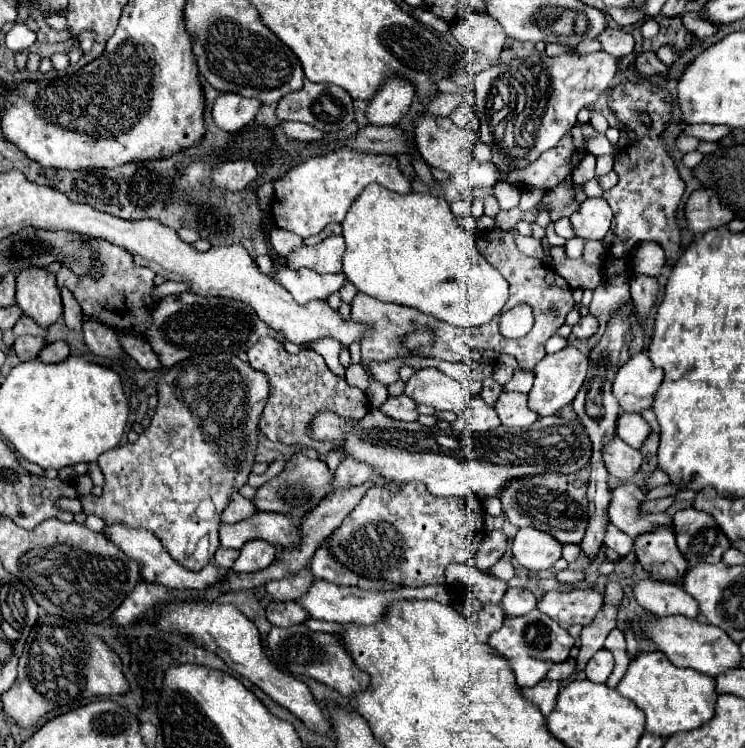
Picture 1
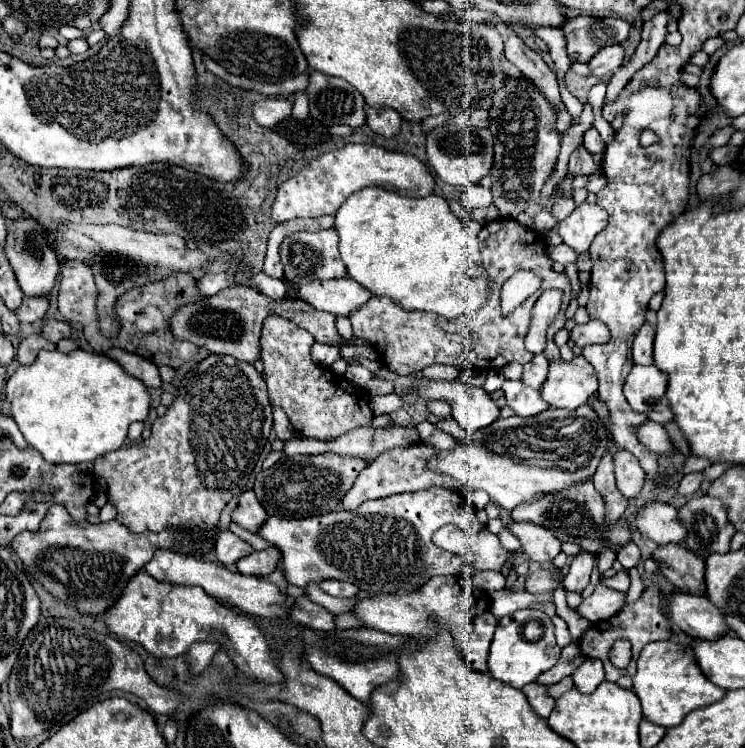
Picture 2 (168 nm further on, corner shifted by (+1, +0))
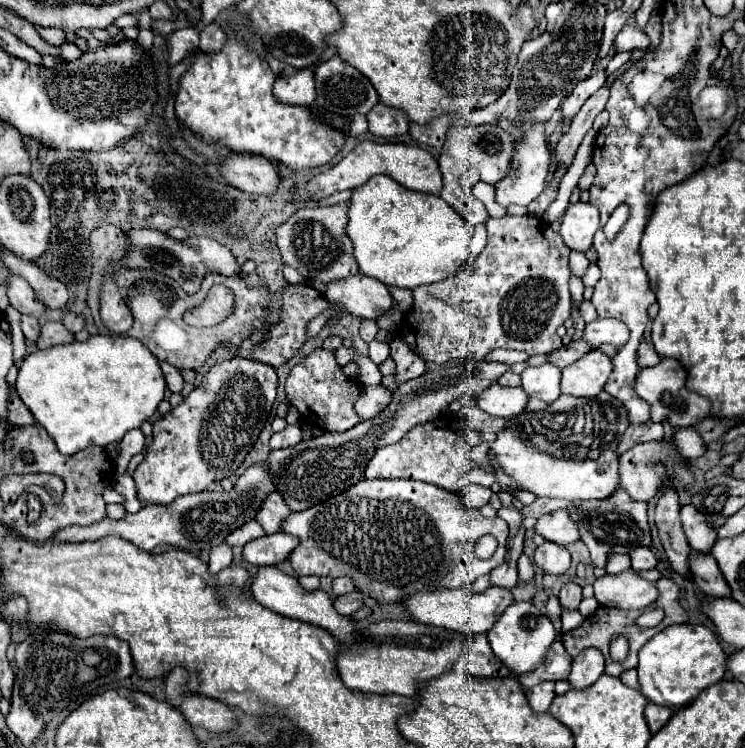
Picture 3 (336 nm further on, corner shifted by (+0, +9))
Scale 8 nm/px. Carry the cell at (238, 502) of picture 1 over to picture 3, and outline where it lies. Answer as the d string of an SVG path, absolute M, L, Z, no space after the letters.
M270 493L262 507L256 513L256 521L262 525L266 535L272 535L276 531L280 531L280 523L290 515L290 509L286 507L286 503L282 501L282 497L278 493Z

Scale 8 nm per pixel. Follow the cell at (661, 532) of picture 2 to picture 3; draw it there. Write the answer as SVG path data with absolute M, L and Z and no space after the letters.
M692 505L680 507L680 521L690 547L694 551L708 553L712 543L716 541L716 531L712 529L712 525Z

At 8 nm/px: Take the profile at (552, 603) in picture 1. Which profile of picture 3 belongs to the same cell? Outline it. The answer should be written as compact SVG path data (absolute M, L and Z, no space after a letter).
M632 569L618 575L604 575L594 581L594 597L604 607L646 609L658 599L656 585L638 577Z

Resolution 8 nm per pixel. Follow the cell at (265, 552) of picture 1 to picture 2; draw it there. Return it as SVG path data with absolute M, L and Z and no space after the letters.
M265 548L265 550L255 550L249 556L241 558L237 562L237 568L241 574L255 574L255 576L269 576L281 560L281 552L277 548Z

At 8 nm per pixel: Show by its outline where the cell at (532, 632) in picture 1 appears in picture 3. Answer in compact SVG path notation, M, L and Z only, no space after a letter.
M528 601L512 603L496 621L496 625L486 633L488 643L494 655L508 667L512 675L524 675L534 671L550 651L550 645L556 641L556 629L542 611Z

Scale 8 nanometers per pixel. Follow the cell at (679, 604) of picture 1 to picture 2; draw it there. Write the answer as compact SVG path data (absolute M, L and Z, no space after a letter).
M685 592L673 594L669 620L693 638L719 640L719 636L729 634L727 624L723 624L723 612L719 612L719 608L715 608L715 604L711 604L705 596Z

